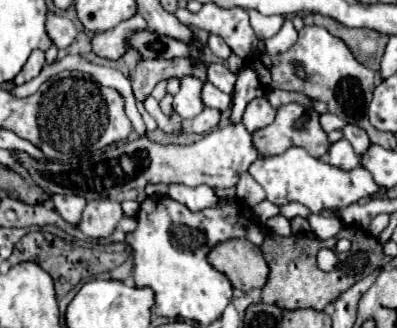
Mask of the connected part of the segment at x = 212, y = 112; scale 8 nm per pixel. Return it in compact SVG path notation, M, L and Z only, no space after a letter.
M206 107L206 109L192 121L192 131L198 133L198 135L204 135L204 133L208 133L208 131L212 131L212 129L218 127L220 117L222 117L220 111Z

